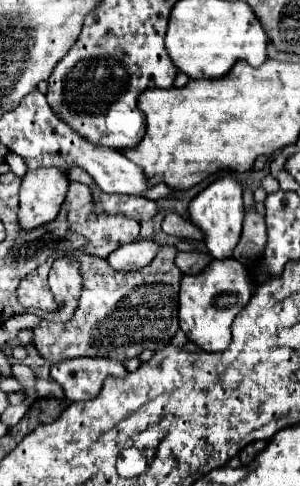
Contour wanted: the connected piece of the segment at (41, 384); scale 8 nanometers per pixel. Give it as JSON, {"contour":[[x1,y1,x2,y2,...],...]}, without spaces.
{"contour":[[37,379,37,397,65,397,65,393,59,383]]}

